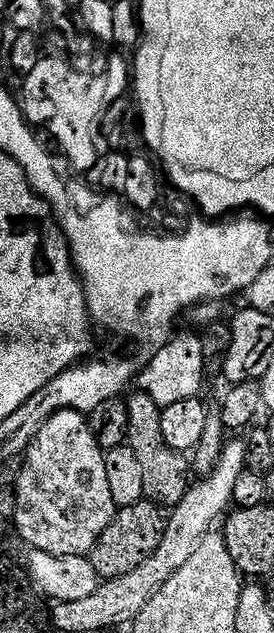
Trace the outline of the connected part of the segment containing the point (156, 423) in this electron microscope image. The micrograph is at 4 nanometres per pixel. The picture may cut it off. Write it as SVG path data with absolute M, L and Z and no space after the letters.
M129 394L126 399L129 413L126 445L130 449L134 449L142 468L144 499L164 509L177 507L190 486L190 478L188 479L188 467L190 471L189 456L185 452L170 449L164 444L164 439L160 435L162 429L161 408L157 407L155 399L151 395L135 394Z

